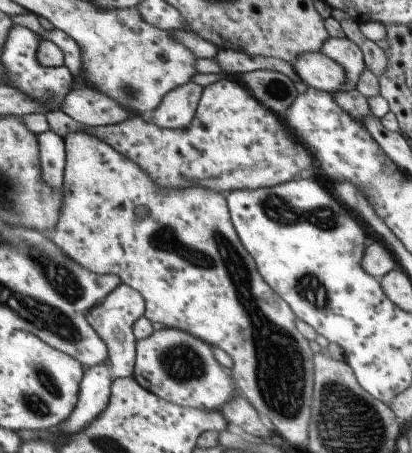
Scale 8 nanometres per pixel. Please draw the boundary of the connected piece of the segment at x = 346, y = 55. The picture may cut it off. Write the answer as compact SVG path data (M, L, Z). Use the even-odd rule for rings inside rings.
M331 36L331 39L325 43L322 52L331 59L335 59L337 63L341 63L341 67L345 67L345 71L349 71L349 83L345 83L344 91L357 89L359 78L366 68L361 47L349 38L339 39Z

